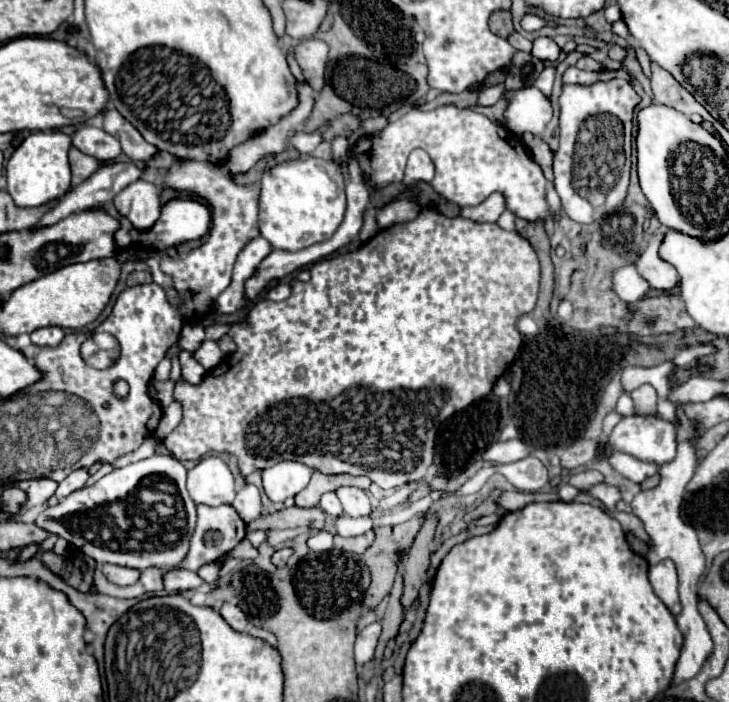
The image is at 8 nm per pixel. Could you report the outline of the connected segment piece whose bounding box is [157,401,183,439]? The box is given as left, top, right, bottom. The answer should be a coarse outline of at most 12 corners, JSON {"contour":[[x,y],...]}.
{"contour":[[177,401],[165,409],[157,427],[159,439],[179,425],[183,407]]}

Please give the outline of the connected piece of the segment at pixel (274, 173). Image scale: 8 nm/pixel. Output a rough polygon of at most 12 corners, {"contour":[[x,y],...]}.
{"contour":[[299,157],[261,177],[273,249],[327,241],[345,213],[337,163]]}

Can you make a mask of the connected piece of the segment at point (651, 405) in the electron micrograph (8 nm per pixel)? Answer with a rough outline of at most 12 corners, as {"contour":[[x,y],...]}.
{"contour":[[651,385],[631,393],[637,415],[657,413],[657,393]]}

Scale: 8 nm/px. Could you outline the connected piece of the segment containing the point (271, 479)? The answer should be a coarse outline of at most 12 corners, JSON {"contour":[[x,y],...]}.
{"contour":[[281,461],[263,471],[271,501],[285,501],[309,485],[311,467]]}

